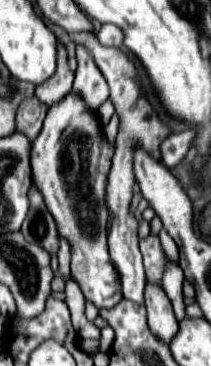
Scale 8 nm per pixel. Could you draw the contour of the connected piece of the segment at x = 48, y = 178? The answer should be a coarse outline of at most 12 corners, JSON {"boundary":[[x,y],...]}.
{"boundary":[[74,94],[30,152],[34,184],[98,310],[122,300],[106,244],[114,148]]}

